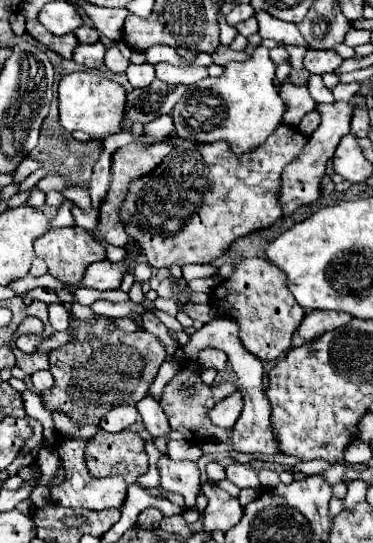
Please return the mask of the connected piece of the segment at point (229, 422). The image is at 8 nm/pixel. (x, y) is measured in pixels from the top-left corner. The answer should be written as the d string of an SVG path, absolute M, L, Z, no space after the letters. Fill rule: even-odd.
M232 393L230 397L218 401L210 411L208 411L208 419L224 429L232 429L236 419L242 413L242 395L240 393Z

